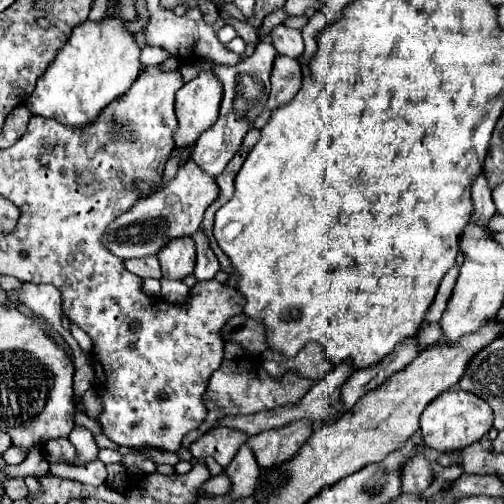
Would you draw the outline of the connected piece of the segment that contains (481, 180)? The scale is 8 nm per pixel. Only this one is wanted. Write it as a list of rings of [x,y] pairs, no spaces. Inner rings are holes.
[[[478,175],[472,183],[472,203],[474,203],[474,219],[478,219],[482,225],[488,225],[490,217],[496,213],[496,207],[490,197],[490,185],[486,175]]]

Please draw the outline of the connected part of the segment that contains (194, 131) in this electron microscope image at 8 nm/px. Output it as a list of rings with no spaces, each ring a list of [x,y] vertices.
[[[202,71],[196,79],[186,83],[176,93],[176,147],[184,143],[192,145],[200,133],[204,133],[218,119],[218,107],[222,101],[222,83],[208,71]]]

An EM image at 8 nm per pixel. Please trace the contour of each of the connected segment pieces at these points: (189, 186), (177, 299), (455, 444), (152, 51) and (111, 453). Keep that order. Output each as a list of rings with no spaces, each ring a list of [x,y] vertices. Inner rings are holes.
[[[186,161],[178,169],[176,177],[170,183],[166,183],[166,187],[162,187],[150,197],[140,199],[136,207],[120,215],[120,219],[114,219],[114,223],[108,225],[108,231],[104,233],[104,243],[108,243],[108,249],[120,259],[158,255],[158,251],[170,241],[180,237],[192,237],[202,223],[206,207],[216,197],[218,185],[212,183],[212,179],[204,175],[204,171],[196,169],[194,163]]]
[[[161,279],[161,297],[172,305],[184,305],[190,297],[190,287],[178,280]]]
[[[450,389],[444,391],[444,395],[436,397],[426,409],[420,419],[420,431],[424,437],[426,447],[444,453],[444,451],[458,451],[466,445],[472,445],[480,441],[488,431],[492,429],[492,407],[484,403],[484,399],[462,391],[462,389]]]
[[[144,47],[142,53],[140,53],[140,63],[142,63],[144,67],[148,67],[148,65],[158,65],[158,63],[162,63],[162,61],[166,61],[166,59],[168,59],[168,55],[164,55],[164,51],[160,51],[158,47]]]
[[[100,449],[98,459],[102,463],[118,463],[118,465],[124,465],[124,457],[116,449]]]

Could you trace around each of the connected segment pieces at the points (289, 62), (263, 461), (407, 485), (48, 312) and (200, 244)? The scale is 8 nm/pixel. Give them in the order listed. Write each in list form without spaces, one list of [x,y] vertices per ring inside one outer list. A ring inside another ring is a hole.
[[[278,55],[274,69],[272,69],[272,91],[270,91],[270,99],[266,103],[266,109],[260,113],[260,119],[256,119],[256,127],[262,129],[268,119],[270,113],[278,107],[282,107],[286,101],[284,99],[292,99],[298,89],[302,85],[302,73],[300,73],[300,63],[296,59],[288,59]]]
[[[298,419],[290,425],[248,437],[248,445],[254,451],[258,465],[266,469],[296,455],[296,451],[308,441],[308,435],[312,435],[312,421]]]
[[[426,457],[412,459],[408,467],[404,467],[404,479],[402,479],[402,491],[404,493],[424,493],[434,479],[434,467]]]
[[[22,283],[18,289],[12,289],[6,293],[10,303],[20,303],[32,309],[34,313],[48,319],[54,327],[60,329],[60,317],[62,317],[62,299],[60,291],[52,285],[34,285],[34,283]]]
[[[200,231],[194,235],[194,241],[196,241],[196,253],[198,253],[194,277],[196,277],[196,281],[210,281],[218,273],[220,263],[216,259],[216,255],[212,253],[210,245],[204,243],[204,235],[200,235]]]

